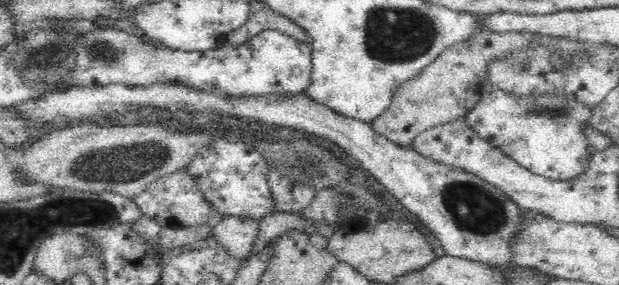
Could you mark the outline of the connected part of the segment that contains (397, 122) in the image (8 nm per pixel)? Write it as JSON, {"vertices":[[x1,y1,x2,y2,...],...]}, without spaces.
{"vertices":[[474,33,470,38,456,43,443,51,429,66,425,66,411,80,400,83,392,91,391,102,371,124,371,128,400,147,411,148,414,138,421,132,466,116,493,88,484,80,484,66,497,55,507,54,516,48,527,47,529,43,543,43,557,47,560,55,575,55,585,50,585,45,567,38,551,38,529,33]]}

